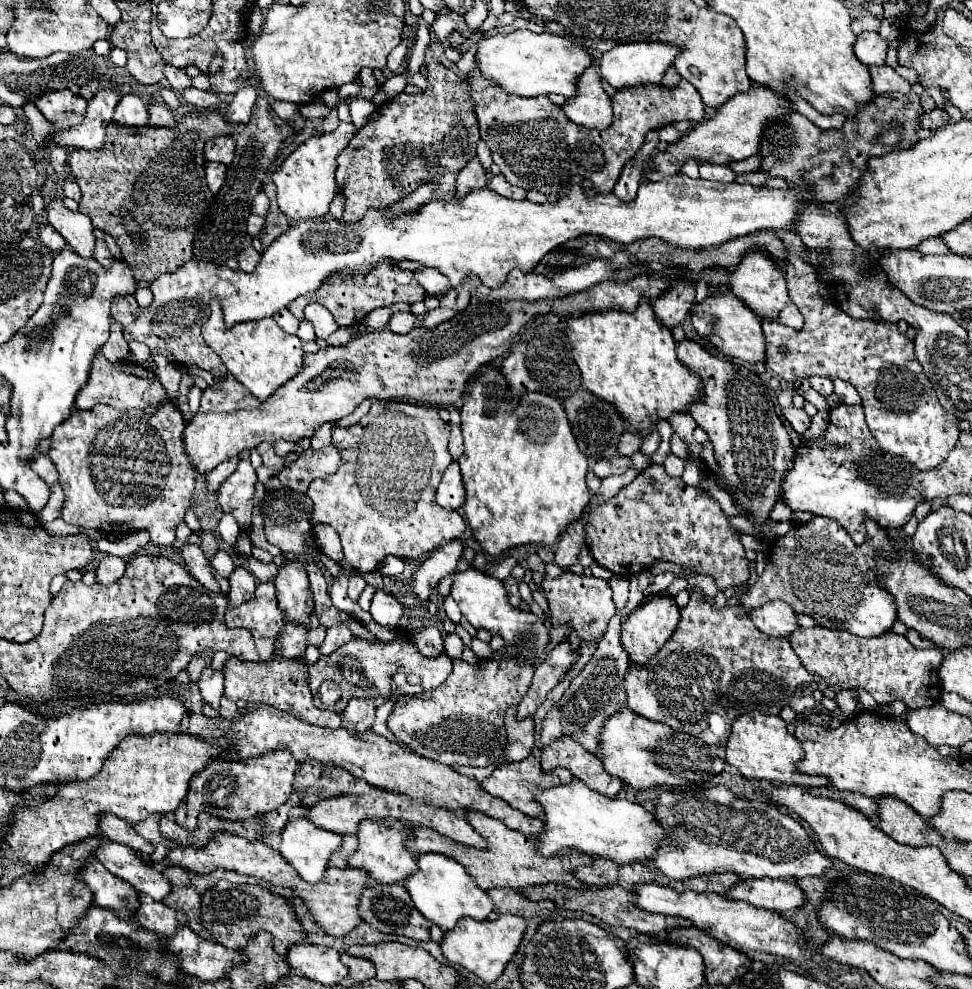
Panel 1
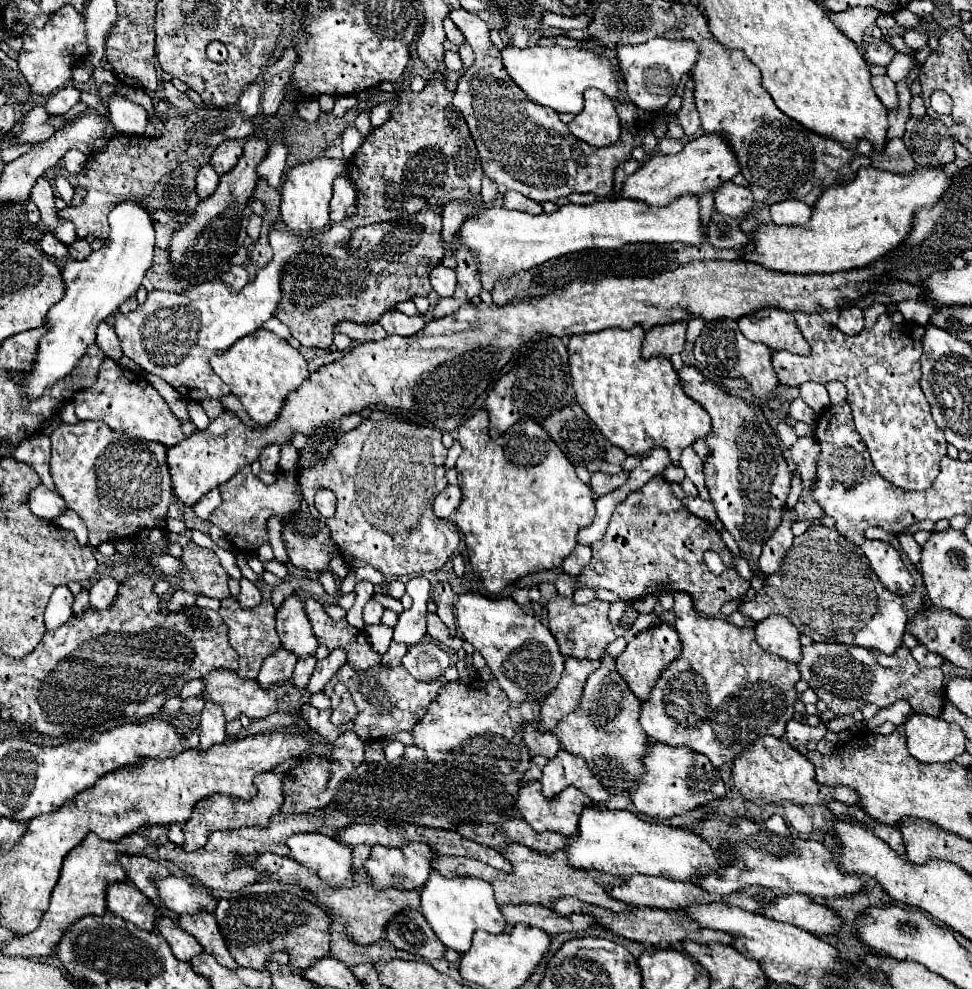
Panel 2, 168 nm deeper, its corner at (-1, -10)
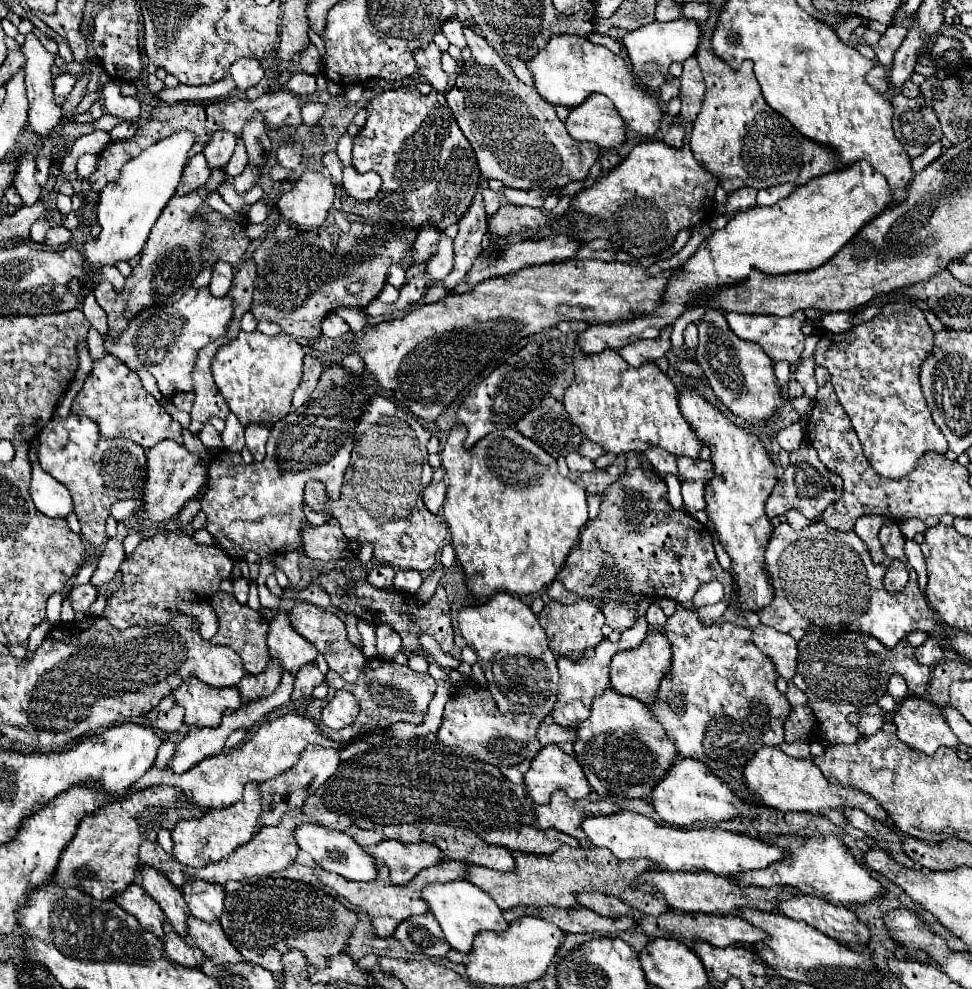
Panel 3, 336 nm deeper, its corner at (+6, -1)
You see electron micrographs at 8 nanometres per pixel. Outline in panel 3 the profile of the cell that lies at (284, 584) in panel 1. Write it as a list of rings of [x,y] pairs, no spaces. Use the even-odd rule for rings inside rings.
[[[276,613],[270,623],[268,651],[272,659],[276,659],[290,675],[296,675],[300,667],[314,663],[318,657],[318,651],[290,627],[288,615],[284,613]]]

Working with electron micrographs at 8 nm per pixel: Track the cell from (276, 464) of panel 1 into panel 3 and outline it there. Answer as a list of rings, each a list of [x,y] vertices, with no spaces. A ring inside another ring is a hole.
[[[248,425],[246,427],[246,447],[250,449],[256,461],[264,459],[264,445],[266,445],[268,433],[270,433],[268,425]]]

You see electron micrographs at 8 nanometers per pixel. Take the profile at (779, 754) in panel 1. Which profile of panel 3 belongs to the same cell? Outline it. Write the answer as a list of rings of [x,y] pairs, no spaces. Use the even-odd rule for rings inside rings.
[[[762,747],[752,761],[744,765],[744,779],[746,787],[768,807],[774,807],[778,811],[808,811],[814,815],[820,815],[828,809],[842,811],[846,807],[854,807],[870,815],[872,819],[892,827],[892,819],[882,811],[878,803],[874,803],[872,797],[864,795],[862,791],[856,789],[844,789],[830,785],[820,769],[810,761],[810,759],[792,759],[778,747]]]

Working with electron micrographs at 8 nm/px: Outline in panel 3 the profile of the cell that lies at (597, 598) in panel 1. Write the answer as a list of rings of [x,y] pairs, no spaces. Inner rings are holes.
[[[580,599],[574,605],[562,605],[558,601],[550,601],[548,605],[544,605],[538,619],[540,619],[542,629],[546,631],[550,651],[556,655],[568,657],[568,659],[580,659],[588,647],[596,647],[604,639],[604,635],[600,631],[604,625],[604,615],[588,599]]]

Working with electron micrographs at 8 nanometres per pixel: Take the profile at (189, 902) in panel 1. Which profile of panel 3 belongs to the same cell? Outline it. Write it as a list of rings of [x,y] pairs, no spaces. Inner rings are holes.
[[[188,917],[188,927],[190,927],[190,933],[186,937],[186,943],[190,947],[198,947],[214,965],[228,965],[228,963],[244,961],[240,957],[240,951],[228,941],[218,921],[200,923],[200,919]]]

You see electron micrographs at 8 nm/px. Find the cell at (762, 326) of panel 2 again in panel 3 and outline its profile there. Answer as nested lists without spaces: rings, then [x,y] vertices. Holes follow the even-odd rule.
[[[804,311],[792,313],[788,317],[774,317],[774,315],[740,315],[740,313],[726,313],[726,321],[730,325],[730,329],[744,341],[752,341],[758,343],[764,353],[768,353],[768,357],[772,361],[788,361],[788,363],[796,363],[800,359],[800,353],[804,351],[804,335],[800,331],[802,323],[804,323],[806,315]]]

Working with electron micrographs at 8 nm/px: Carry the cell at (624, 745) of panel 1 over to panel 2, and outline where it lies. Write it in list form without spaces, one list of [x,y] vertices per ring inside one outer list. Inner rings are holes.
[[[649,742],[643,756],[645,772],[637,784],[633,784],[627,794],[633,806],[647,816],[665,820],[695,806],[703,806],[715,798],[725,796],[725,782],[707,756],[693,752],[685,746],[669,746],[663,742]]]

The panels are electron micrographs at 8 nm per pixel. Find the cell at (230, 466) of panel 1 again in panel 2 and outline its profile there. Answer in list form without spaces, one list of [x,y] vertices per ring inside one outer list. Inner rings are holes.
[[[213,488],[209,494],[205,494],[195,506],[193,506],[193,510],[195,510],[195,514],[199,516],[199,518],[209,518],[211,516],[211,512],[217,508],[221,504],[221,492],[219,492],[219,488]]]

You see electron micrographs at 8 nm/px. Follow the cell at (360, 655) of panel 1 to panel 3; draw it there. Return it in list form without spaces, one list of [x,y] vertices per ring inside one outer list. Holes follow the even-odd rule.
[[[370,659],[356,683],[344,683],[344,679],[340,679],[340,675],[336,675],[334,671],[326,673],[326,683],[328,683],[329,693],[336,692],[338,689],[346,689],[346,691],[352,691],[360,703],[360,715],[356,717],[356,721],[340,731],[332,731],[322,725],[320,711],[322,711],[324,703],[320,699],[314,699],[308,703],[308,709],[306,709],[308,715],[314,719],[316,725],[320,725],[326,731],[326,735],[332,741],[338,741],[338,743],[356,741],[356,739],[368,735],[370,731],[374,731],[376,727],[388,729],[392,723],[398,723],[398,721],[408,721],[408,723],[420,725],[428,711],[428,703],[436,693],[436,681],[428,673],[416,673],[408,665],[398,665],[394,661],[382,661],[382,659]]]

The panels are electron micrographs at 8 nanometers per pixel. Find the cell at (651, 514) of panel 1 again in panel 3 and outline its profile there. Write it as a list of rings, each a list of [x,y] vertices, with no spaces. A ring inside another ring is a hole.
[[[628,453],[624,475],[602,493],[598,517],[586,525],[586,529],[580,535],[580,547],[576,547],[568,555],[562,571],[556,575],[556,579],[562,581],[570,593],[586,597],[586,599],[600,599],[602,601],[600,611],[606,617],[606,625],[610,625],[614,631],[622,633],[634,625],[634,621],[638,619],[636,603],[642,597],[674,599],[684,609],[696,611],[700,623],[704,623],[704,625],[714,625],[726,611],[728,601],[732,597],[734,579],[728,571],[724,571],[720,567],[708,529],[702,523],[698,523],[690,513],[674,511],[668,503],[666,491],[668,491],[668,487],[666,487],[664,479],[650,467],[650,463],[644,457],[638,457],[638,453]],[[710,581],[720,581],[724,585],[722,601],[718,601],[716,605],[694,607],[692,599],[694,599],[698,587],[704,583],[710,583]]]

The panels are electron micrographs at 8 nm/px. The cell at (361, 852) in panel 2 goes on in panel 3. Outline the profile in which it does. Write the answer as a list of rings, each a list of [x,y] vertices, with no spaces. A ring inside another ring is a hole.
[[[354,827],[352,831],[350,831],[350,835],[356,839],[356,843],[360,843],[360,847],[368,847],[368,845],[376,845],[376,843],[380,843],[380,841],[384,841],[386,837],[382,835],[382,833],[378,833],[378,831],[366,831],[366,829],[360,829],[360,827]]]

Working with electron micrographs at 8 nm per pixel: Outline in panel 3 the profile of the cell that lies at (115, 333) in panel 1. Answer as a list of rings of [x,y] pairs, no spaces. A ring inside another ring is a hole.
[[[88,293],[86,299],[84,299],[84,305],[82,305],[82,313],[86,315],[86,319],[90,321],[92,327],[98,329],[100,335],[106,335],[108,331],[108,323],[106,323],[106,313],[102,311],[102,307],[96,303],[94,295]]]

